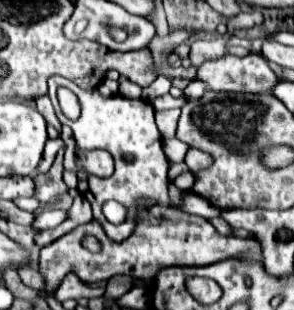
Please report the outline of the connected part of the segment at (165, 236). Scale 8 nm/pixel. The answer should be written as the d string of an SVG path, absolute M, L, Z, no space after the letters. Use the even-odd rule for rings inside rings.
M152 206L146 208L138 216L138 226L134 234L124 242L114 242L106 236L104 228L98 220L92 220L88 224L82 224L80 228L74 228L66 236L58 238L56 242L48 244L40 252L40 272L46 278L44 292L54 292L62 282L62 278L68 272L76 272L82 282L94 284L108 280L116 274L128 274L138 280L152 280L160 268L168 266L204 266L214 264L224 258L252 254L254 258L262 260L260 244L254 238L234 238L234 236L222 236L214 230L214 226L200 216L190 216L178 208L168 206ZM84 236L94 236L100 242L100 252L90 252L82 246Z

